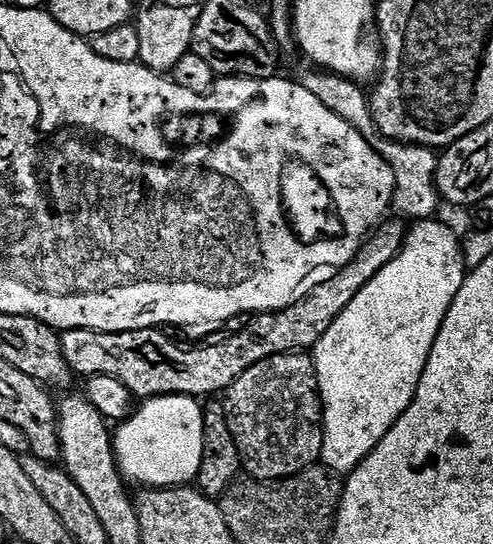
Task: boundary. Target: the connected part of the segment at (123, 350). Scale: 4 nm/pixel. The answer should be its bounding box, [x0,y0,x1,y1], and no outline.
[60,219,407,399]

